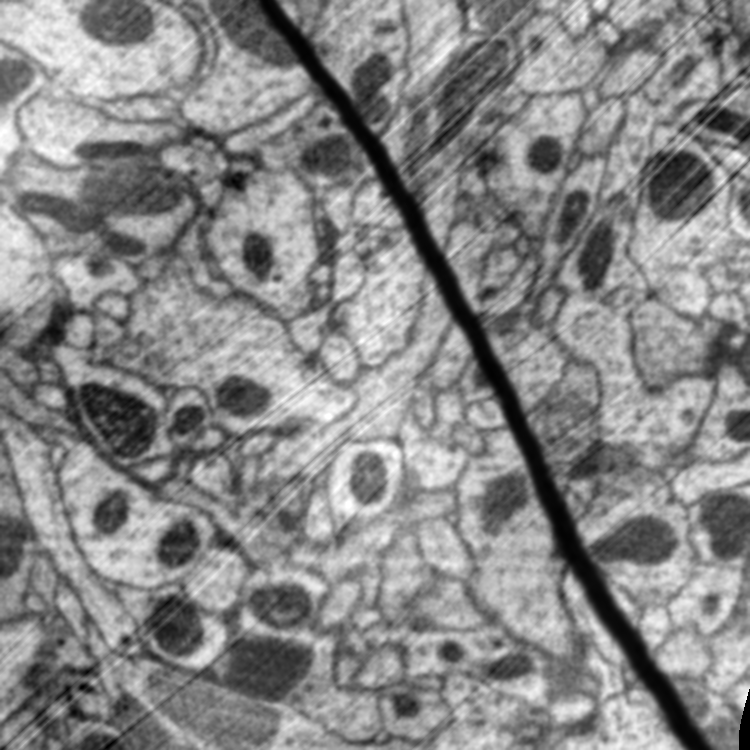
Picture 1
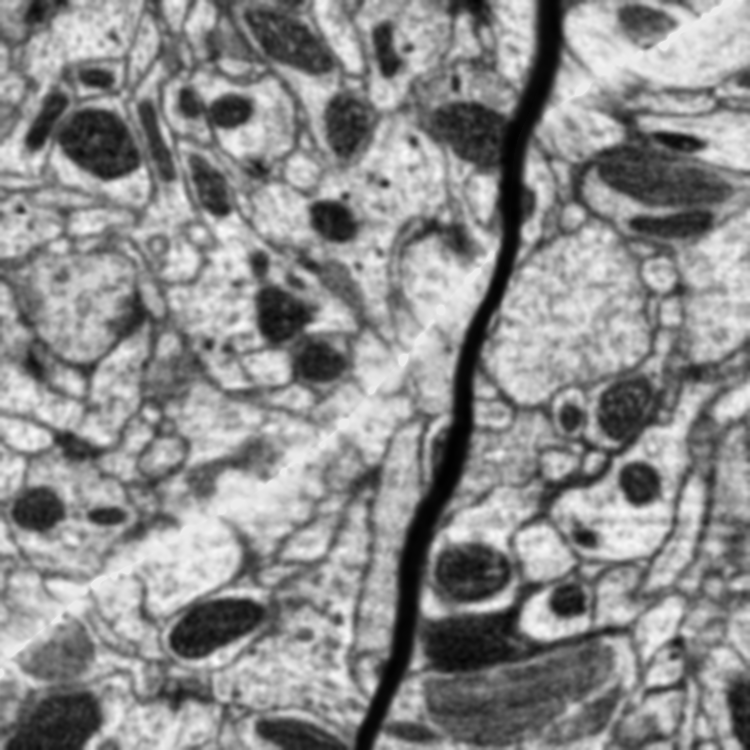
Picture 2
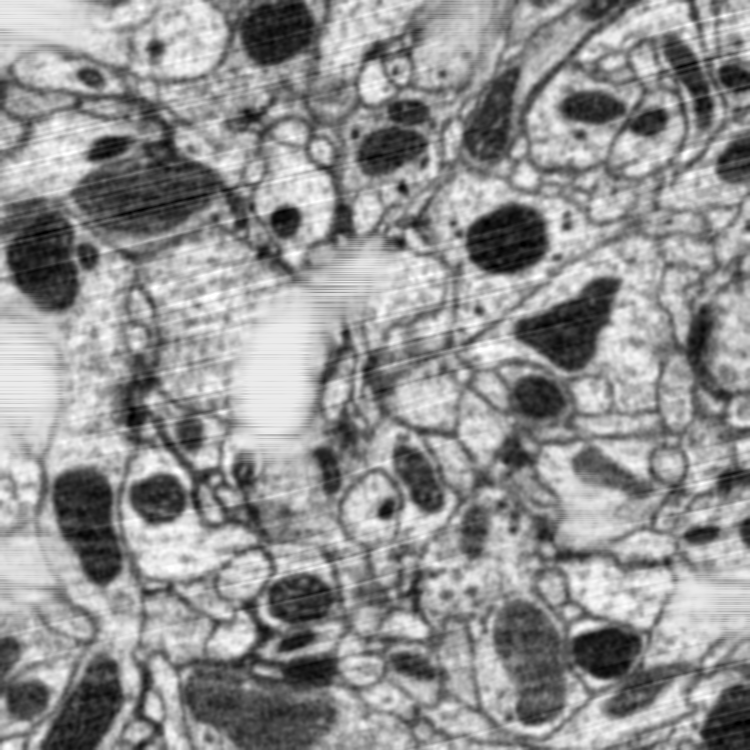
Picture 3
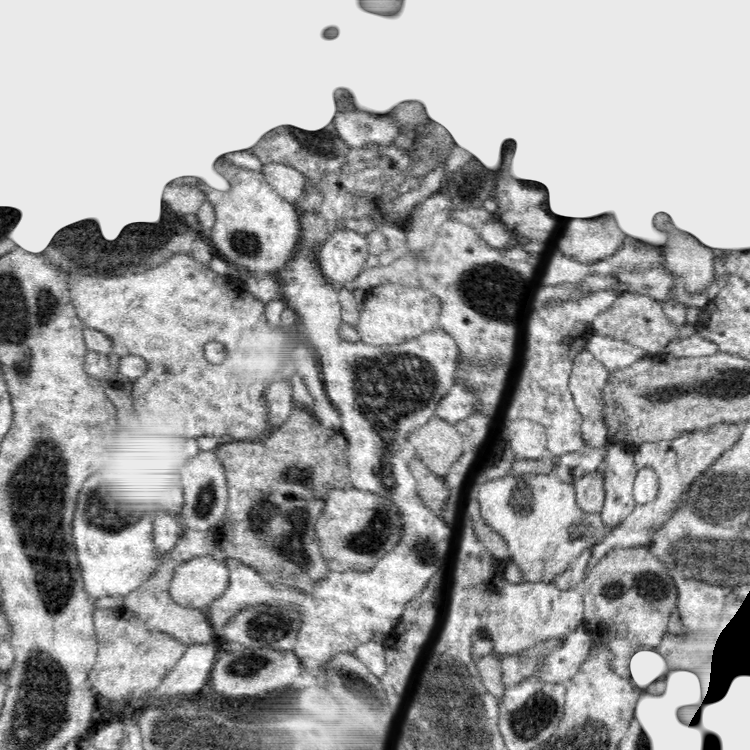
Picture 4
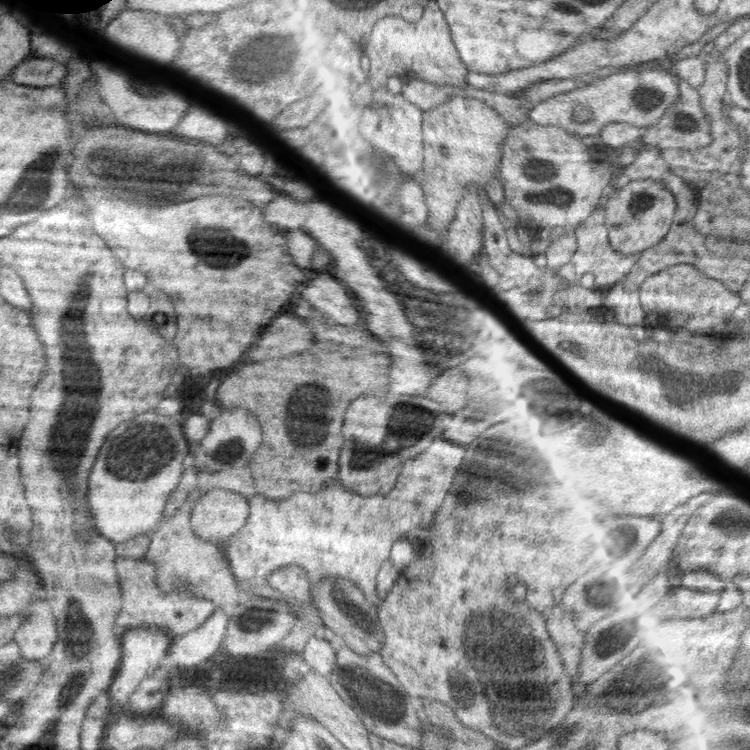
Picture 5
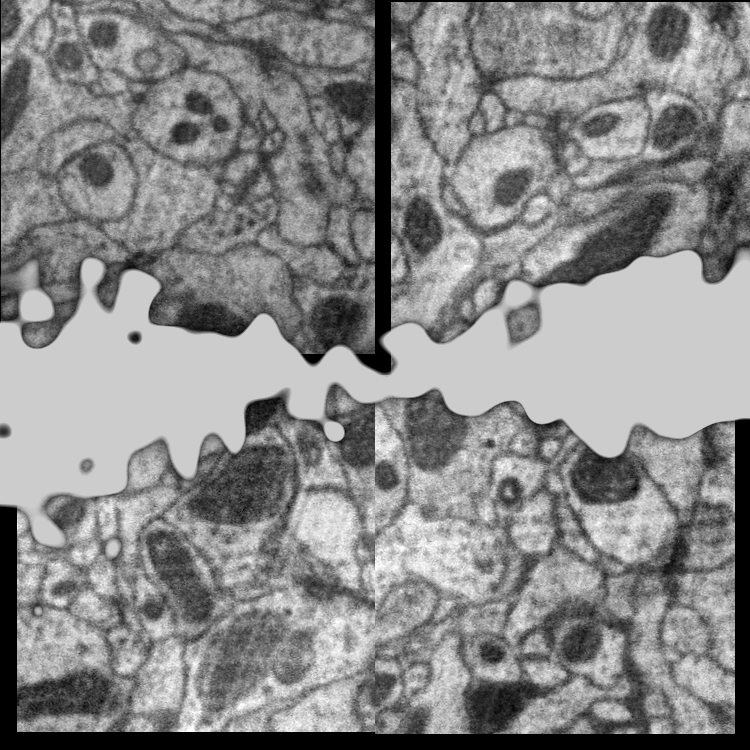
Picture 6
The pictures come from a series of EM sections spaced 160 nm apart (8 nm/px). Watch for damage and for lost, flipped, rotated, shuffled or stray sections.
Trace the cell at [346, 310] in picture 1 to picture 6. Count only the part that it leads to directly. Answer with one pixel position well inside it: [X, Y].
[322, 264]

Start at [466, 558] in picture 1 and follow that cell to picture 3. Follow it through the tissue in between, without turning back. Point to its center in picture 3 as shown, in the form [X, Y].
[550, 586]

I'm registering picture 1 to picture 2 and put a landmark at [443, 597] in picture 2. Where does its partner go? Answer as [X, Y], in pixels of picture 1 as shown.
[288, 630]

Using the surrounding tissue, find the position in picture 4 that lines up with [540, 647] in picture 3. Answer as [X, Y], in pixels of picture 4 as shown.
[459, 709]

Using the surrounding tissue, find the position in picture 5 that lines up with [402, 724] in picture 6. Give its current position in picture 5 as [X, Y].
[325, 710]

